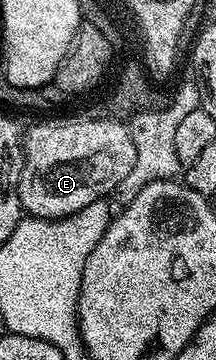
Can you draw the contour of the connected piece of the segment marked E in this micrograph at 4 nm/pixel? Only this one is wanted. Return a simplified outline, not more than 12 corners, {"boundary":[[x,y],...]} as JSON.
{"boundary":[[107,116],[23,131],[25,215],[67,219],[134,168]]}

